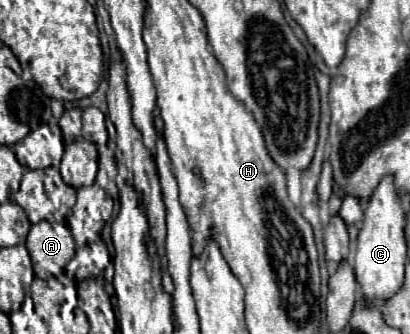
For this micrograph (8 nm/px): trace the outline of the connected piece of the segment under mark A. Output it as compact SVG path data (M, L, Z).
M38 222L30 228L28 232L28 238L26 238L26 248L28 248L28 254L32 258L32 266L34 266L34 274L42 280L50 278L50 276L58 276L64 272L66 264L74 258L74 240L72 240L72 234L65 223L50 223L50 222Z

